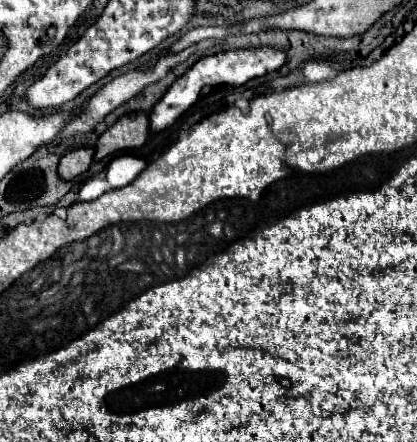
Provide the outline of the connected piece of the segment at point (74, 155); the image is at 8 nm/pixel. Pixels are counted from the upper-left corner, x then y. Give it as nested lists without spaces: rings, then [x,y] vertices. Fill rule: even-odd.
[[[81,147],[81,149],[73,149],[71,153],[67,153],[61,161],[59,161],[59,175],[65,181],[75,179],[77,175],[85,173],[93,161],[93,147]]]

